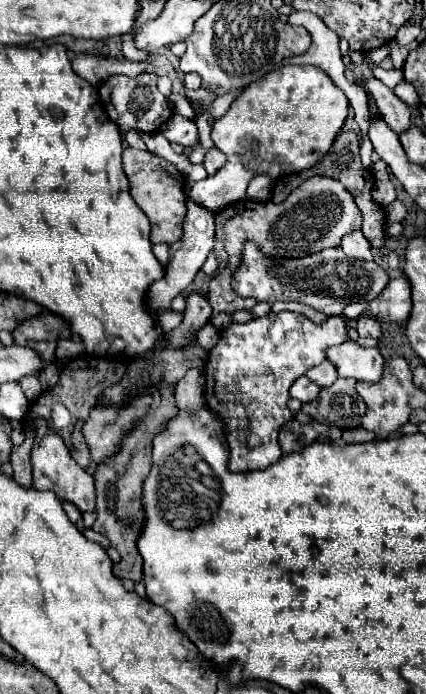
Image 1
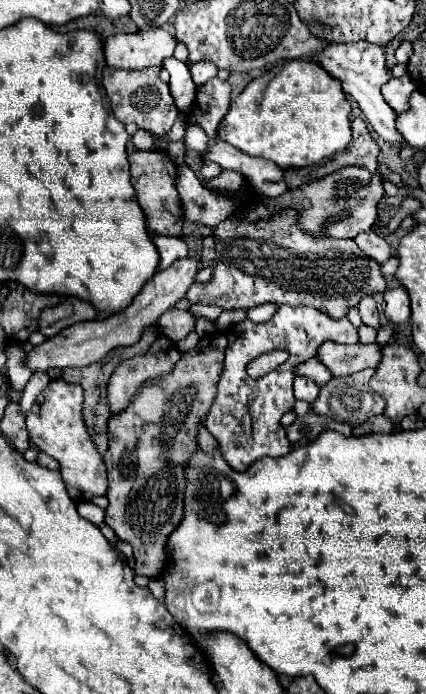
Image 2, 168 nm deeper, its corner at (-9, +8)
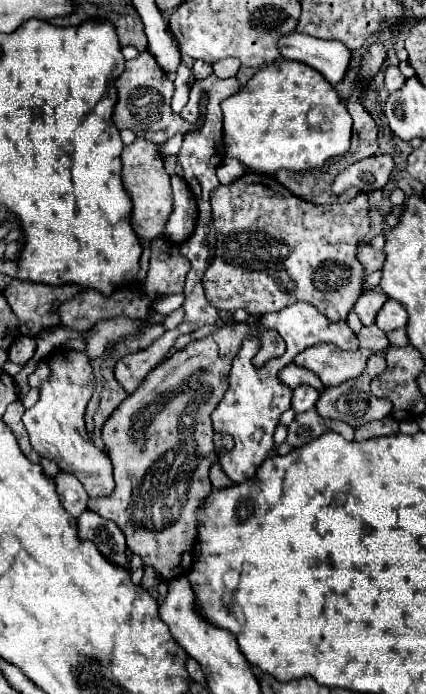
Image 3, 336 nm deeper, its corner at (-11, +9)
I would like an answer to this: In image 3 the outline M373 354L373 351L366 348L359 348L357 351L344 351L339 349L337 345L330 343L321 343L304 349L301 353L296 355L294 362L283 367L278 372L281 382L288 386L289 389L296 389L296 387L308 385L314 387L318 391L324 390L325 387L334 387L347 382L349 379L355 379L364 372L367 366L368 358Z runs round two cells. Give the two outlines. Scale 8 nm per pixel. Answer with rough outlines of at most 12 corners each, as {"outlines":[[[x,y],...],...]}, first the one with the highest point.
{"outlines":[[[321,343],[293,363],[325,387],[359,377],[373,351]],[[294,363],[278,372],[292,390],[303,385],[318,391],[325,388],[320,377]]]}

